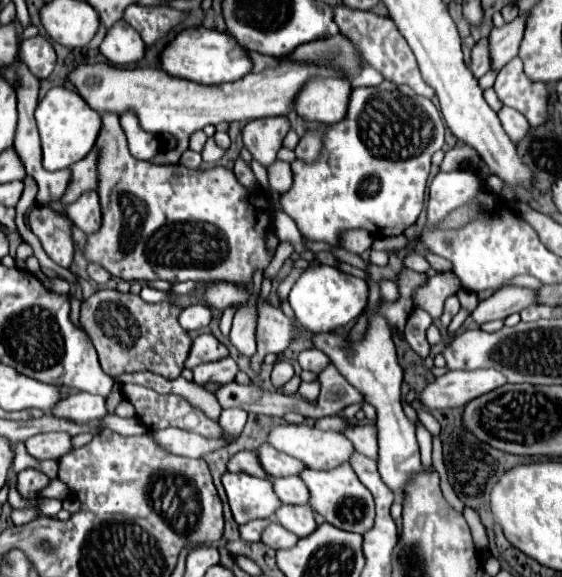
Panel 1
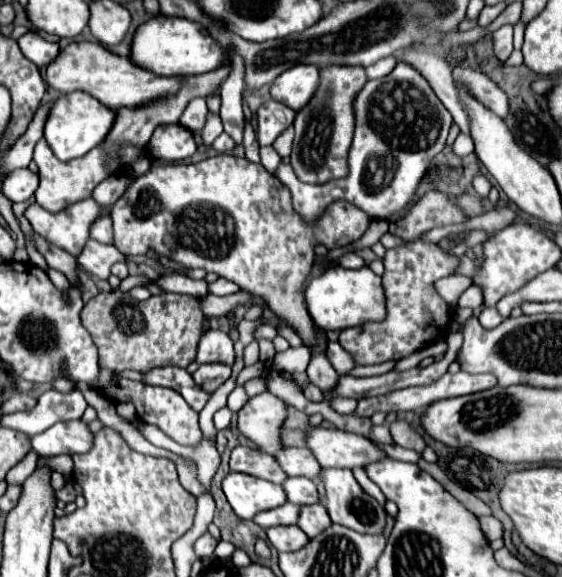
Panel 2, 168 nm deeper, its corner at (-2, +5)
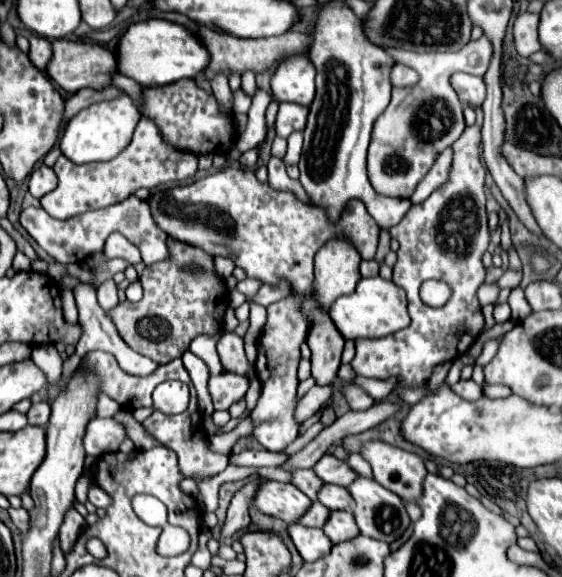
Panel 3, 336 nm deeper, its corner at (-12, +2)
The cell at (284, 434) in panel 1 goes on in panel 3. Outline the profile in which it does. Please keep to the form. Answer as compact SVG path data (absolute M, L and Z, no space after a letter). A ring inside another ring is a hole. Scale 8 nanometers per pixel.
M366 441L358 451L372 467L374 479L392 493L412 501L422 493L426 467L416 453L384 441Z

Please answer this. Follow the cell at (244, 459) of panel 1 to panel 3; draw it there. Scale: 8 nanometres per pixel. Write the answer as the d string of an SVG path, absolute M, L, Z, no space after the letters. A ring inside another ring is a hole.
M290 469L288 473L292 475L290 483L296 485L300 491L304 491L312 501L316 501L316 493L318 493L322 481L314 475L314 471L312 469Z

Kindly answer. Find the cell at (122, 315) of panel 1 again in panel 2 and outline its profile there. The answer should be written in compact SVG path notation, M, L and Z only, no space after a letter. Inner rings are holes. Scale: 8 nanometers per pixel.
M110 290L100 292L82 308L82 324L98 346L100 364L116 372L156 366L186 368L196 358L202 320L204 314L200 310L200 298L174 292L162 292L144 302L134 302L124 292Z

